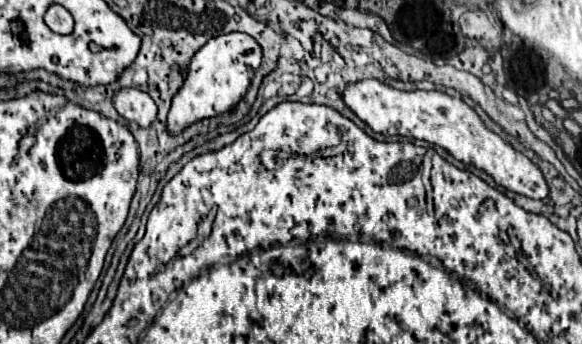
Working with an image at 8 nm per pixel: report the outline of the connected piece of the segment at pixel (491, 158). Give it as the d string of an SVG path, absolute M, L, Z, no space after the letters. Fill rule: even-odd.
M364 79L344 91L344 101L376 133L428 141L446 149L454 159L486 171L508 191L526 195L530 199L544 199L548 195L548 185L540 169L512 145L502 141L496 133L486 129L482 119L462 99L440 91L398 91L386 83L380 83L378 79Z

